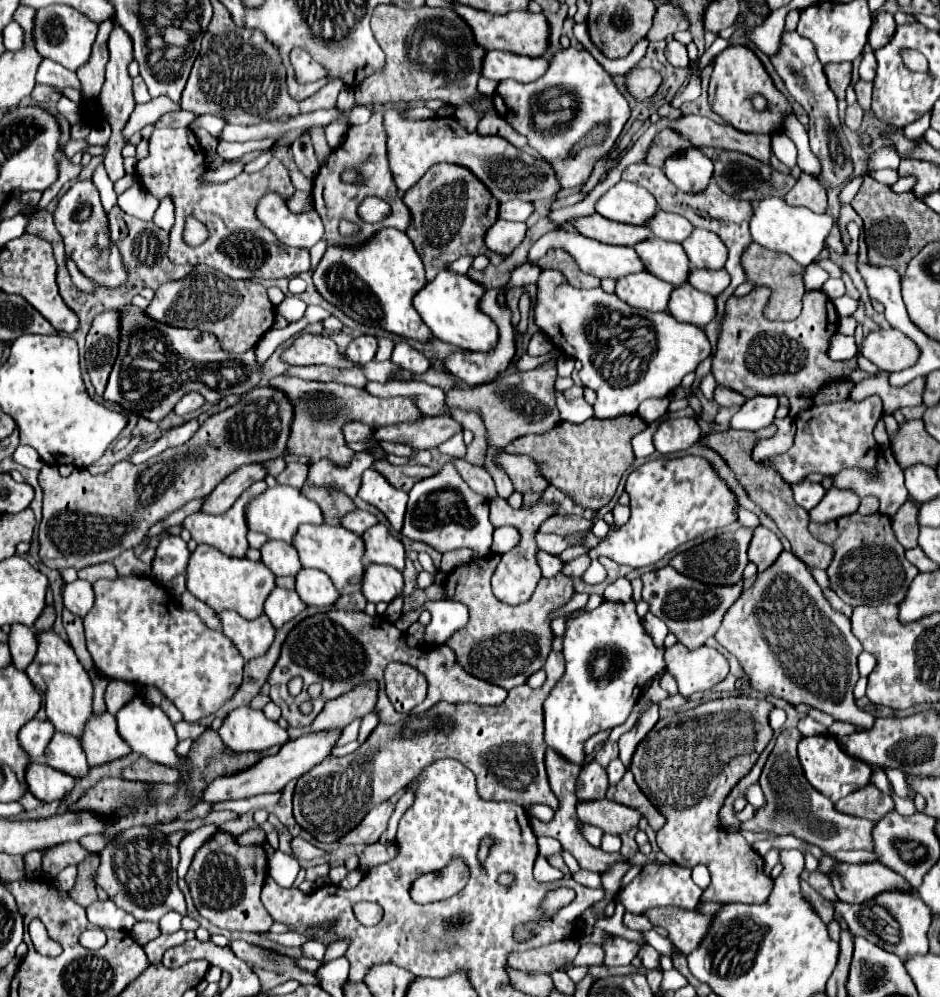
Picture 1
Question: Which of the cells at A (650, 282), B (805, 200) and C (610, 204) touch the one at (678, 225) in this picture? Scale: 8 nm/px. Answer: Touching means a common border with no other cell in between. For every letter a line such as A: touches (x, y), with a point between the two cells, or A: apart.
A: apart
B: apart
C: touches (650, 216)

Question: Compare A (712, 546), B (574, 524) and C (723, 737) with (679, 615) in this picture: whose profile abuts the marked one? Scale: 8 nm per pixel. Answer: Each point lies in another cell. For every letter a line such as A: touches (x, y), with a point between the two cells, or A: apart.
A: touches (702, 581)
B: apart
C: apart

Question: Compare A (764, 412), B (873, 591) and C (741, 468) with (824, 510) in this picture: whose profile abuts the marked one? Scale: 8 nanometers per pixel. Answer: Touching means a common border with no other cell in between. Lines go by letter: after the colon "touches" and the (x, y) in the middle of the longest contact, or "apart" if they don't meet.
A: apart
B: touches (837, 517)
C: touches (809, 517)

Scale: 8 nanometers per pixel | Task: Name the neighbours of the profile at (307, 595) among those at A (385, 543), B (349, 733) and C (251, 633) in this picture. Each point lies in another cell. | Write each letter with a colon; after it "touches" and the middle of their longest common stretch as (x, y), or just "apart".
A: apart
B: apart
C: apart

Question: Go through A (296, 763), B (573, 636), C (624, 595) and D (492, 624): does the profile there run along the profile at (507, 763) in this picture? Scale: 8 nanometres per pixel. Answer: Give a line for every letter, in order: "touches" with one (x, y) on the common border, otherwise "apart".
A: touches (314, 765)
B: touches (547, 695)
C: apart
D: touches (545, 659)

